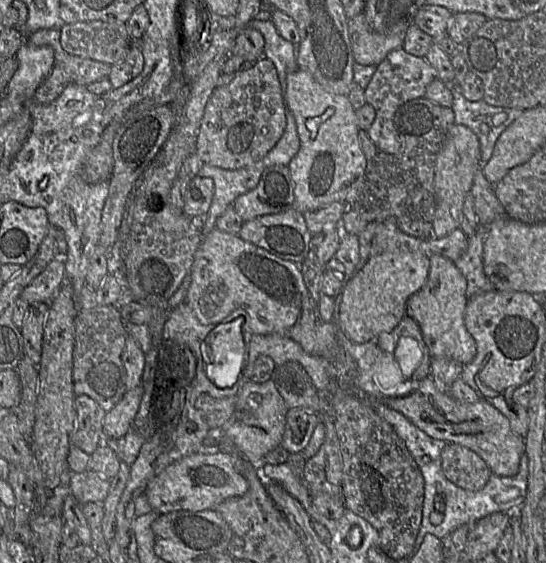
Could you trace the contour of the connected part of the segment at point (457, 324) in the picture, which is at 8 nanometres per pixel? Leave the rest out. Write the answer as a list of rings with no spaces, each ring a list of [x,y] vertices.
[[[430,255],[429,263],[427,281],[407,300],[406,315],[419,325],[432,359],[445,358],[467,365],[474,359],[477,348],[464,324],[464,312],[468,303],[466,279],[456,264],[448,258]]]

